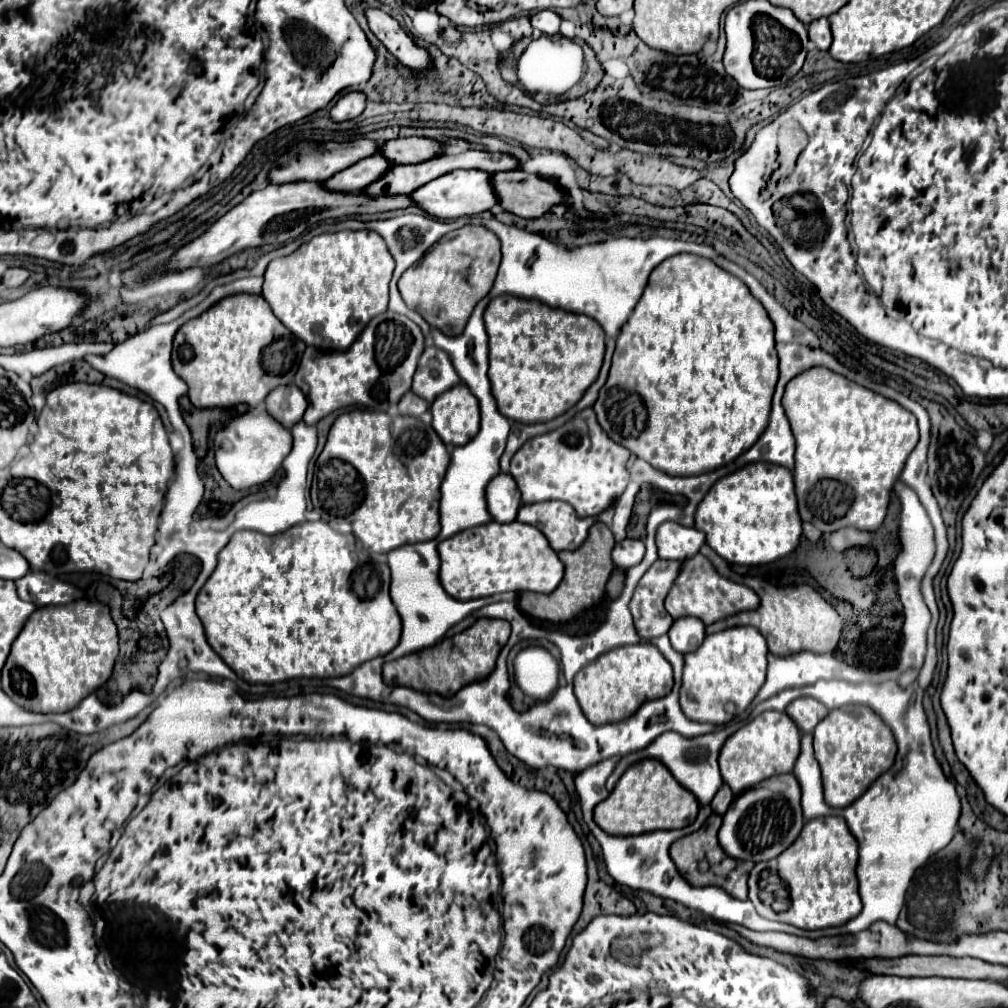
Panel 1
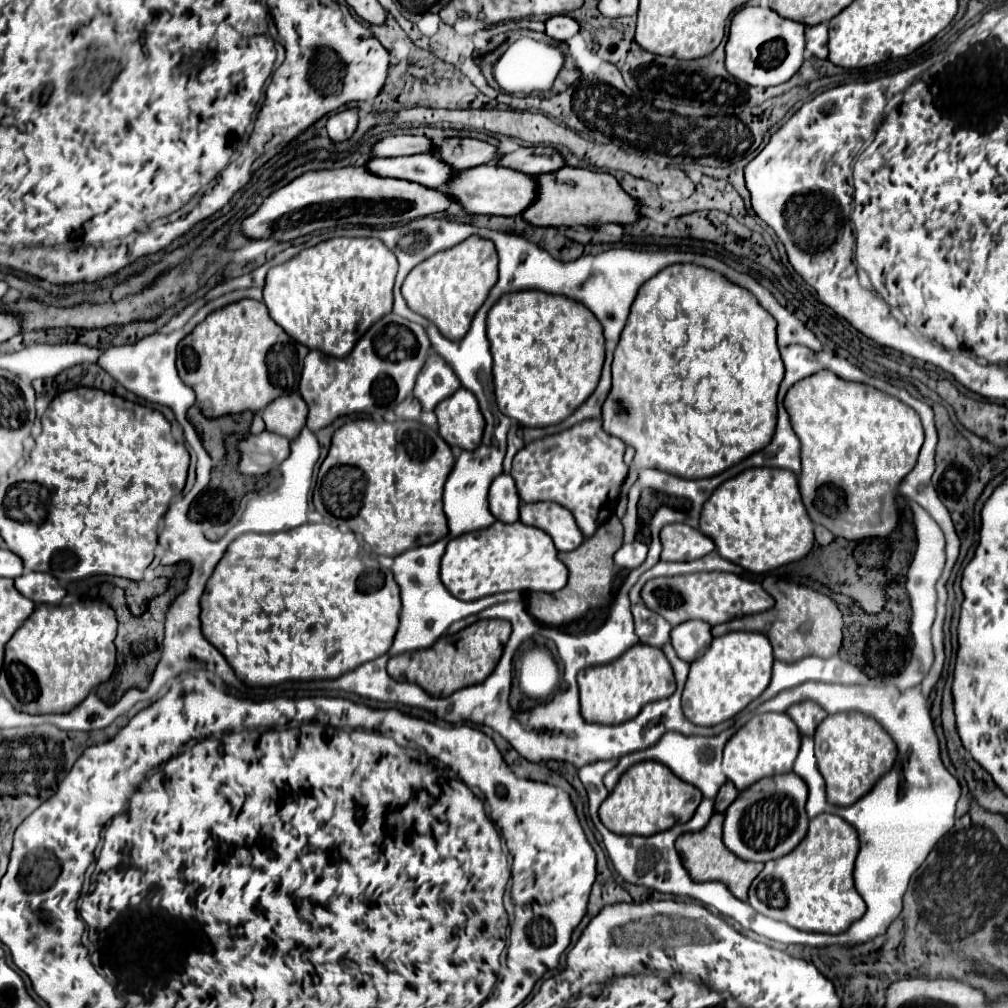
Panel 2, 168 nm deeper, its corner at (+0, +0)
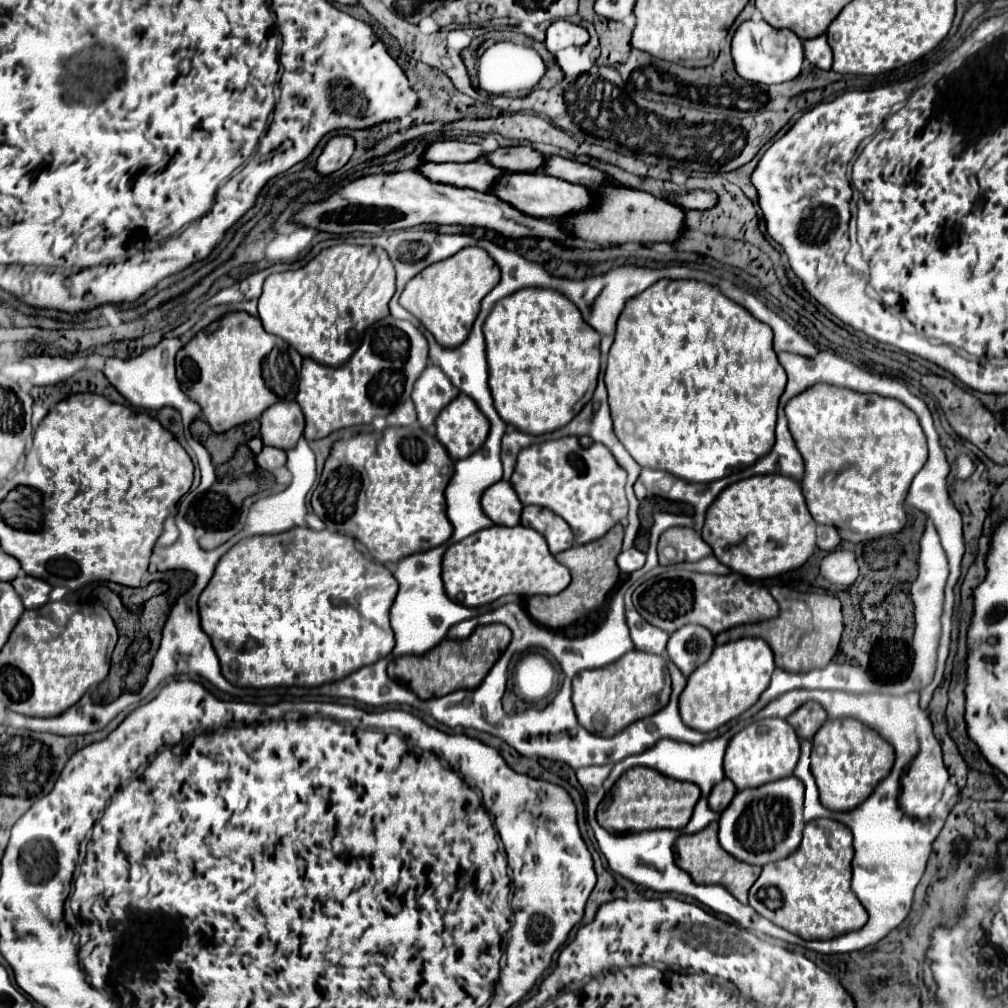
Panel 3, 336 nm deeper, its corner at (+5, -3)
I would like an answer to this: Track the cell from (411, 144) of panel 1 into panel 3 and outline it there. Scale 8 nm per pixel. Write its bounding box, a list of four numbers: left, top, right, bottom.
[484,146,544,172]

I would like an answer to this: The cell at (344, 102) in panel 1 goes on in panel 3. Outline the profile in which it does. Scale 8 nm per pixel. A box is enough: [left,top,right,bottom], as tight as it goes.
[316,136,356,174]

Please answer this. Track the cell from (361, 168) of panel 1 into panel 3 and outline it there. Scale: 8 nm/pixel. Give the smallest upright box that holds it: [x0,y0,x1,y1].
[416,160,504,192]

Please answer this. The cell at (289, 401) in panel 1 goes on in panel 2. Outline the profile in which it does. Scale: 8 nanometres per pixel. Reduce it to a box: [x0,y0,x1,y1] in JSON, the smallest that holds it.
[263,393,307,439]

